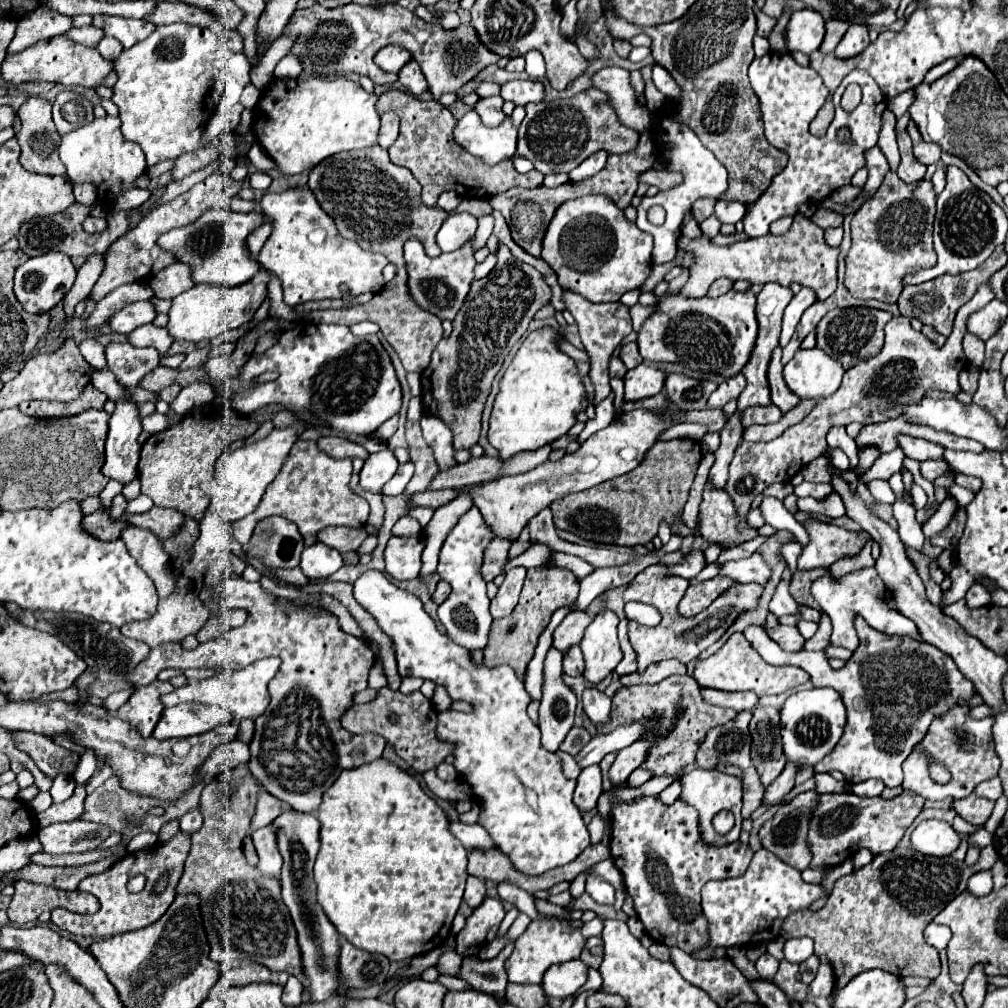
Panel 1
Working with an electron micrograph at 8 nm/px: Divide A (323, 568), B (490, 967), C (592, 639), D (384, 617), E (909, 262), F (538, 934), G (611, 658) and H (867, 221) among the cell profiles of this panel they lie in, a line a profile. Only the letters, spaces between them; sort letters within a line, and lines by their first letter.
A
B
C G
D
E H
F

